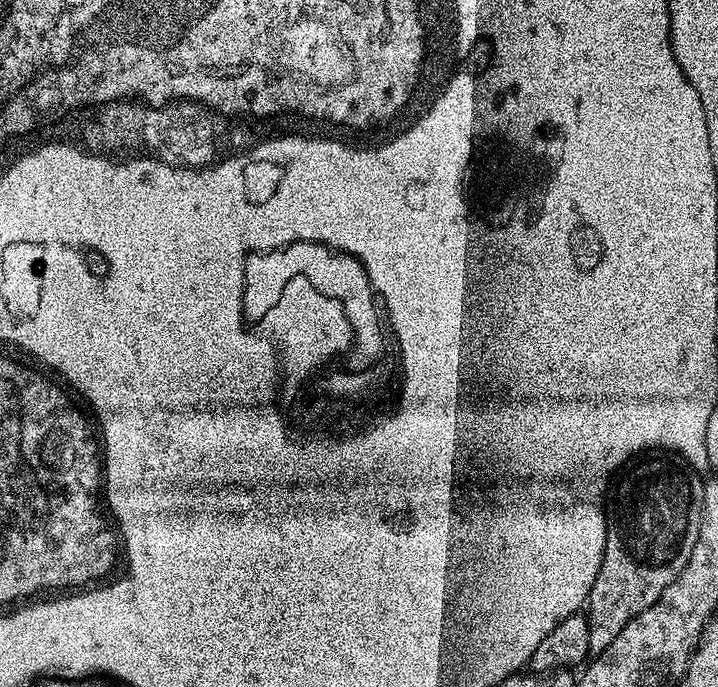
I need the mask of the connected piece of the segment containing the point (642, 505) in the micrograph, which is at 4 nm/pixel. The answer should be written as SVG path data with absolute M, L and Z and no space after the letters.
M649 450L619 469L618 476L621 476L621 480L617 479L610 488L610 504L616 509L613 512L611 509L611 519L608 520L606 550L586 605L590 626L589 653L592 654L606 650L606 646L610 646L610 642L614 642L618 634L622 634L626 622L630 622L638 614L642 614L642 610L654 606L654 602L662 598L662 590L666 590L666 586L670 586L670 582L674 582L682 574L698 542L700 529L701 473L688 465L686 458L682 458L677 452Z

